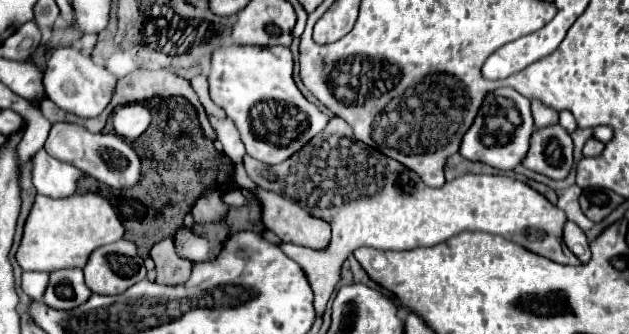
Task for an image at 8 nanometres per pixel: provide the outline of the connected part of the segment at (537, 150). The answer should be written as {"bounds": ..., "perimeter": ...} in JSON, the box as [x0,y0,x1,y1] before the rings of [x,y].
{"bounds":[523,125,573,179],"perimeter":[[[561,125],[535,129],[523,167],[551,179],[563,179],[573,167],[573,141]]]}

